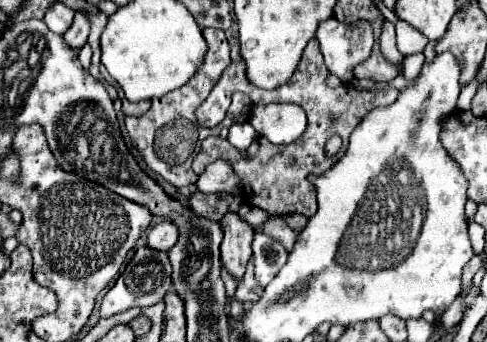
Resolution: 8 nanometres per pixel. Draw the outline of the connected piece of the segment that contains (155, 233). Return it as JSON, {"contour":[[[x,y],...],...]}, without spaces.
{"contour":[[[168,219],[158,221],[148,233],[148,245],[160,251],[168,251],[170,247],[174,247],[176,241],[178,241],[178,227]]]}

